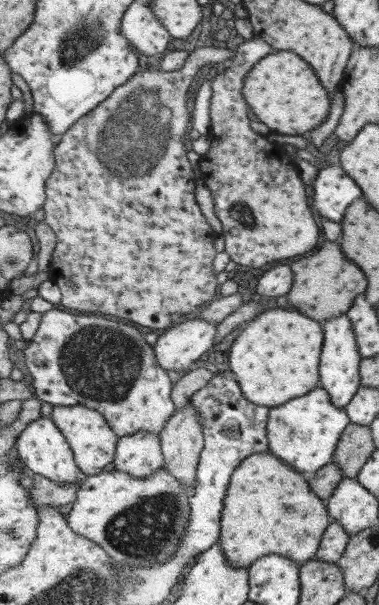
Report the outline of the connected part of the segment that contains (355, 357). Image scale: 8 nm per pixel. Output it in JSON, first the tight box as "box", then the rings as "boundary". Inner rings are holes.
{"box":[319,314,362,408],"boundary":[[[343,314],[339,318],[327,319],[322,324],[322,330],[324,331],[324,341],[321,364],[319,364],[319,387],[327,391],[333,406],[344,408],[355,397],[361,385],[360,362],[362,358],[357,348],[353,326],[349,317]]]}

